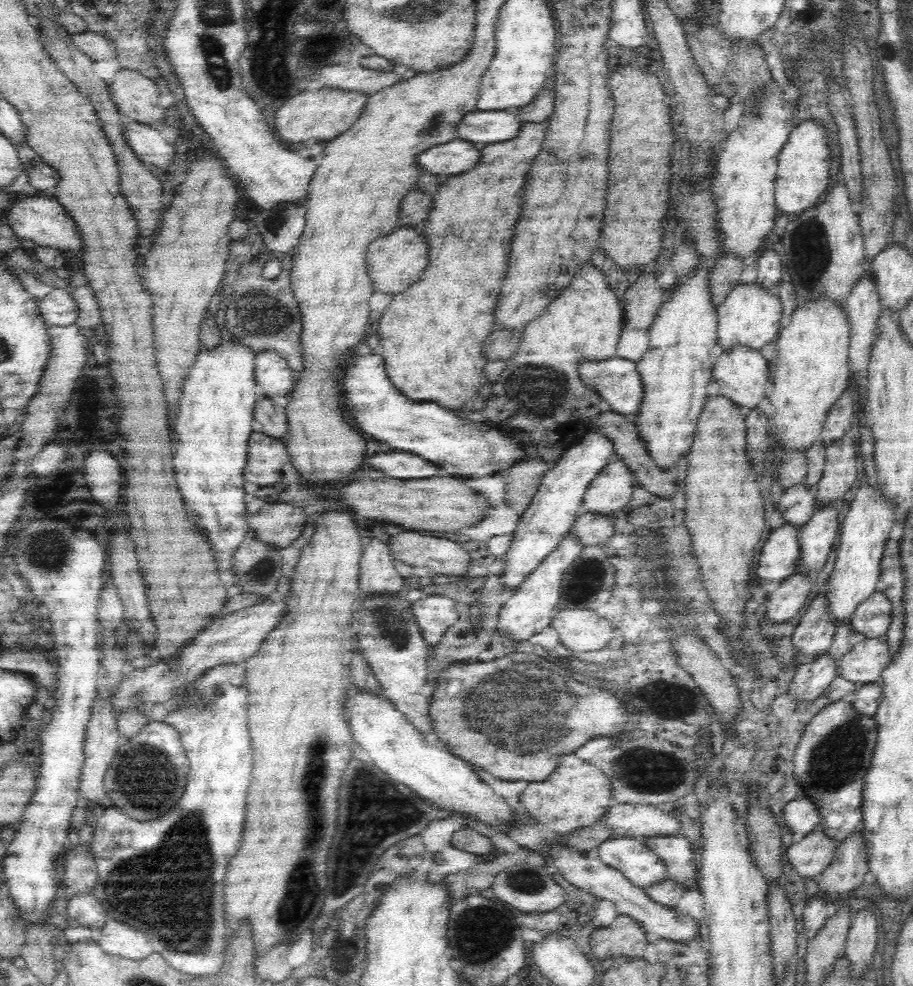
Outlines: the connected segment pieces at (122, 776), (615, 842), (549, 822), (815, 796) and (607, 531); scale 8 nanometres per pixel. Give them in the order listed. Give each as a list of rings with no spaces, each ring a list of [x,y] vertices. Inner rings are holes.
[[[150,721],[140,732],[121,741],[108,770],[104,786],[113,808],[138,820],[150,820],[168,813],[182,799],[189,766],[179,734],[164,721]]]
[[[611,837],[596,849],[596,856],[642,889],[667,879],[665,863],[644,845],[644,839]]]
[[[566,754],[558,760],[556,770],[548,780],[529,783],[519,795],[522,808],[542,825],[560,836],[570,834],[600,822],[606,816],[611,798],[609,778],[592,763],[584,762],[576,754]]]
[[[874,682],[859,685],[852,703],[836,700],[836,702],[828,704],[826,708],[822,708],[822,712],[816,714],[808,722],[793,756],[793,775],[800,783],[803,794],[818,805],[820,828],[836,845],[840,845],[852,837],[863,824],[863,784],[877,740],[877,726],[873,716],[876,714],[880,702],[881,686]]]
[[[586,512],[577,516],[571,532],[577,536],[584,547],[605,544],[614,532],[613,515]]]

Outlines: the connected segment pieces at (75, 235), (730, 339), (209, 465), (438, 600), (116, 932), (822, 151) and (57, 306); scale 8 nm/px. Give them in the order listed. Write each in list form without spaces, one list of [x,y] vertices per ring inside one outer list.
[[[37,193],[34,196],[22,196],[12,206],[4,208],[4,215],[16,236],[30,241],[42,248],[58,248],[64,256],[80,256],[82,254],[82,236],[74,220],[66,213],[64,207],[54,196],[46,193]]]
[[[756,281],[737,284],[717,306],[716,312],[718,313],[717,344],[724,350],[736,346],[748,346],[760,352],[766,344],[777,339],[781,330],[782,302],[777,290],[766,289]]]
[[[234,338],[230,342],[222,340],[212,351],[201,346],[195,366],[184,382],[180,412],[174,424],[176,434],[172,438],[178,440],[178,450],[174,452],[178,490],[192,522],[204,532],[216,554],[216,566],[226,596],[240,593],[233,572],[233,556],[250,529],[243,477],[248,463],[248,440],[255,420],[253,414],[261,395],[254,378],[255,358],[254,351]]]
[[[423,595],[413,603],[412,611],[428,646],[438,644],[448,628],[460,618],[456,602],[442,595]]]
[[[107,920],[97,933],[96,942],[108,955],[128,960],[142,960],[154,953],[144,932],[117,920]]]
[[[806,119],[793,127],[792,135],[784,144],[778,156],[778,170],[776,170],[775,199],[778,212],[784,214],[798,214],[814,208],[820,196],[828,190],[828,180],[832,166],[830,147],[828,147],[827,130],[820,121]]]
[[[52,289],[37,303],[40,316],[46,327],[70,326],[70,324],[76,323],[77,304],[68,289]]]

